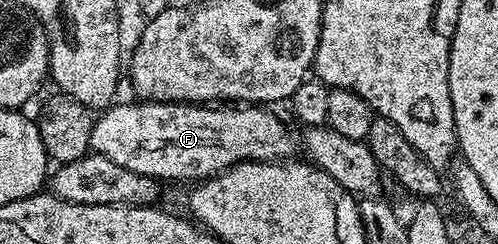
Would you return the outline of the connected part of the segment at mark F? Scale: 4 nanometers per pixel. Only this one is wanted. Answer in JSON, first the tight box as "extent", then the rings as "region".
{"extent":[89,100,293,183],"region":[[[132,100],[133,102],[125,102],[114,104],[96,115],[93,127],[91,128],[91,144],[89,145],[92,153],[99,156],[107,156],[107,160],[112,160],[114,164],[120,164],[122,168],[131,168],[131,172],[139,172],[143,176],[151,176],[158,180],[166,180],[170,178],[173,182],[189,182],[196,183],[198,180],[213,178],[216,174],[222,174],[227,168],[231,168],[240,162],[275,162],[285,160],[290,157],[289,154],[293,150],[293,134],[272,114],[272,109],[262,108],[257,104],[245,104],[240,108],[210,108],[205,104],[190,104],[187,102],[147,102],[144,100]]]}

